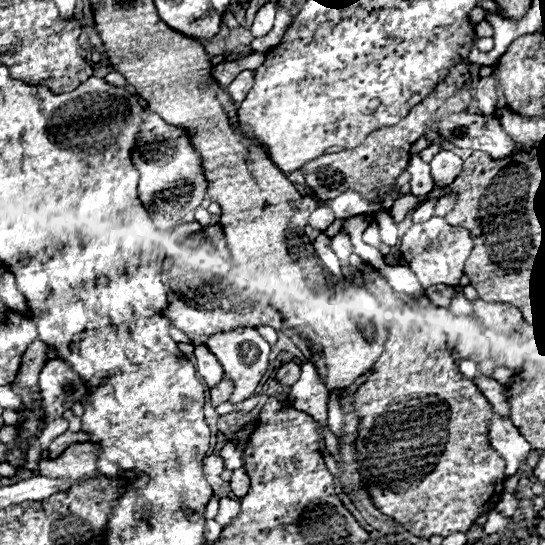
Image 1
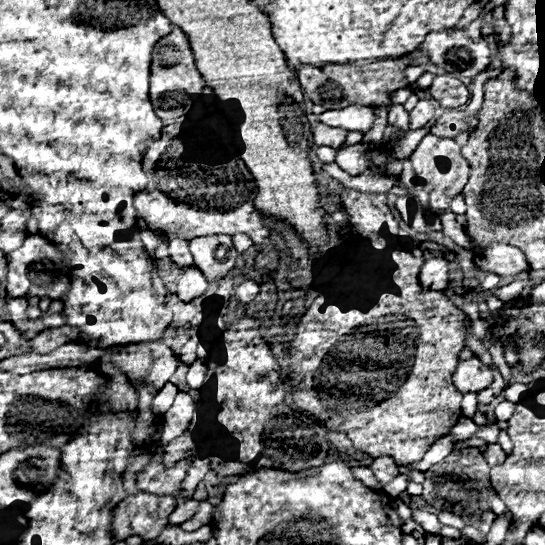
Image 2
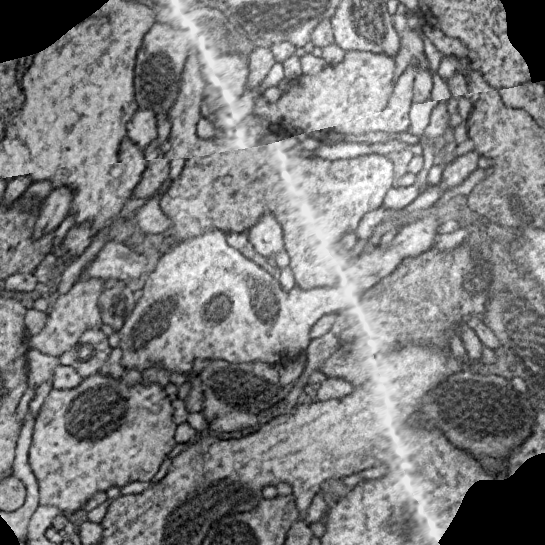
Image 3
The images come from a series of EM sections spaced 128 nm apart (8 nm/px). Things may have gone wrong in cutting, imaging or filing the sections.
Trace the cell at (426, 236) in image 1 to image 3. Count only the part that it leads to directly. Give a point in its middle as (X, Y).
(362, 22)

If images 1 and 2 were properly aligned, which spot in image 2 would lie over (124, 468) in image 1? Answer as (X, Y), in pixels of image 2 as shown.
(85, 356)

